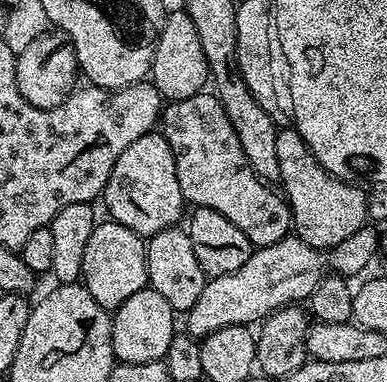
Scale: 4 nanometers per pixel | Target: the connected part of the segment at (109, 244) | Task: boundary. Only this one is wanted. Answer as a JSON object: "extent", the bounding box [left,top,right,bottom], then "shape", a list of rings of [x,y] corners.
{"extent":[81,218,147,310],"shape":[[[106,218],[95,223],[92,238],[88,238],[88,247],[84,250],[81,283],[85,284],[88,294],[100,302],[107,310],[120,307],[132,294],[147,287],[146,279],[146,240],[138,236],[128,226],[118,224]]]}

